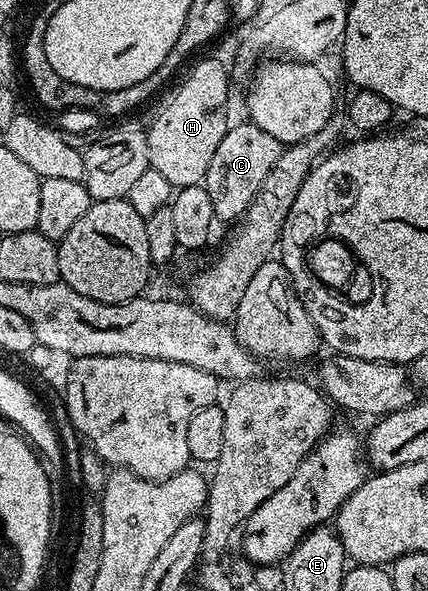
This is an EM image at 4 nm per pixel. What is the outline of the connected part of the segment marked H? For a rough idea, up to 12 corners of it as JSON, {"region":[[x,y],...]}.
{"region":[[197,60],[146,132],[175,189],[205,181],[232,120],[230,76]]}

